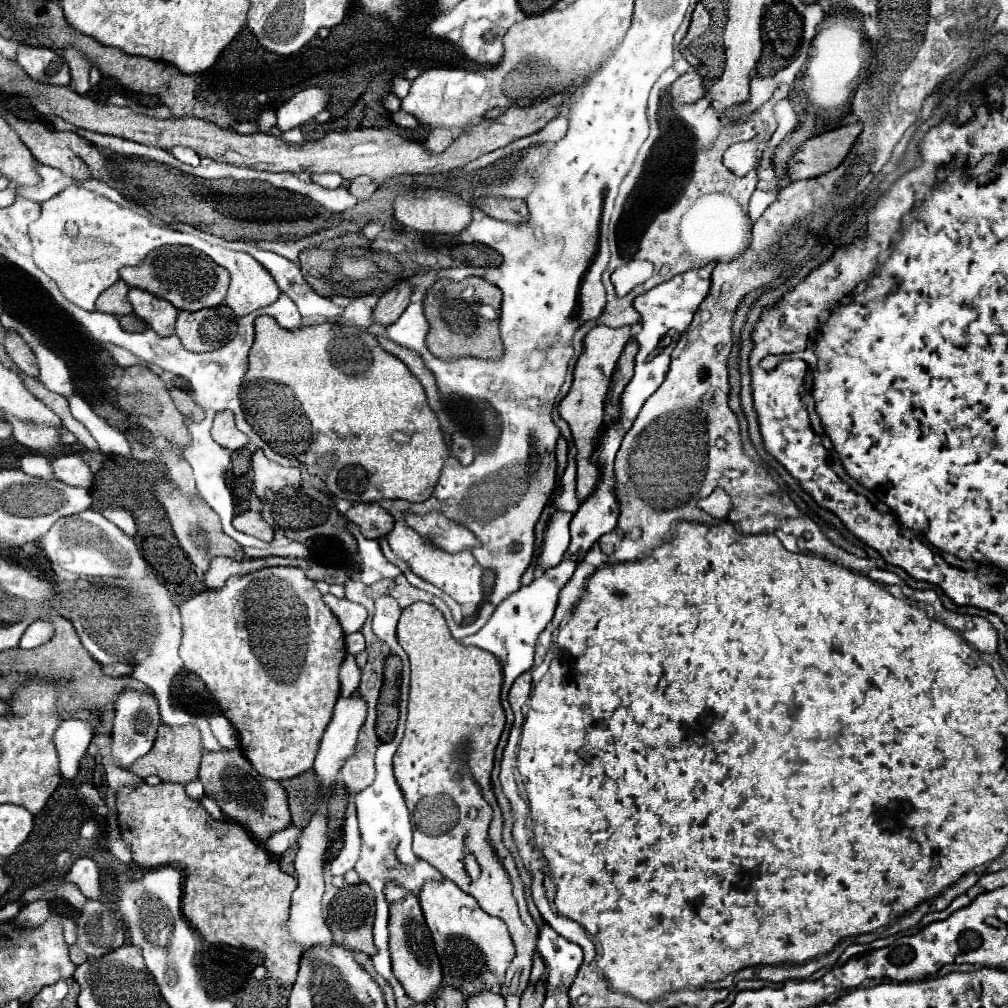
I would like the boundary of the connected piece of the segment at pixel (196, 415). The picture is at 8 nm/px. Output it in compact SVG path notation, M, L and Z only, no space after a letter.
M171 389L171 397L175 401L175 407L179 407L179 411L183 411L183 415L187 415L187 419L203 421L203 417L205 417L203 409L191 399L189 393L185 393L181 389Z

